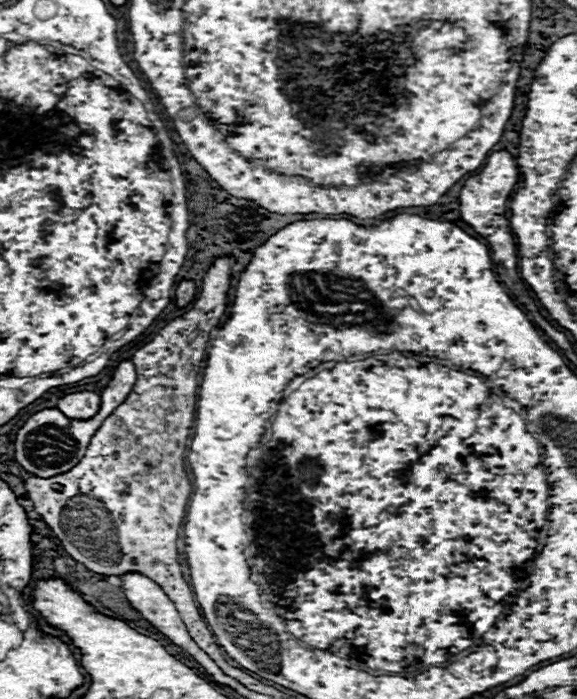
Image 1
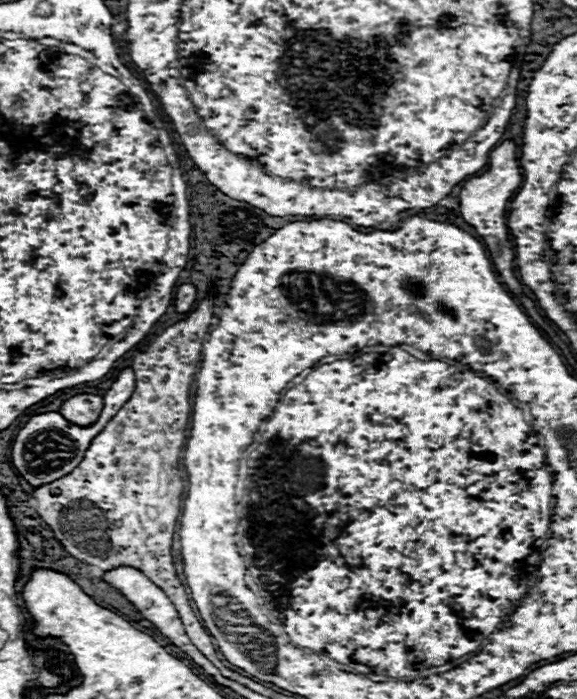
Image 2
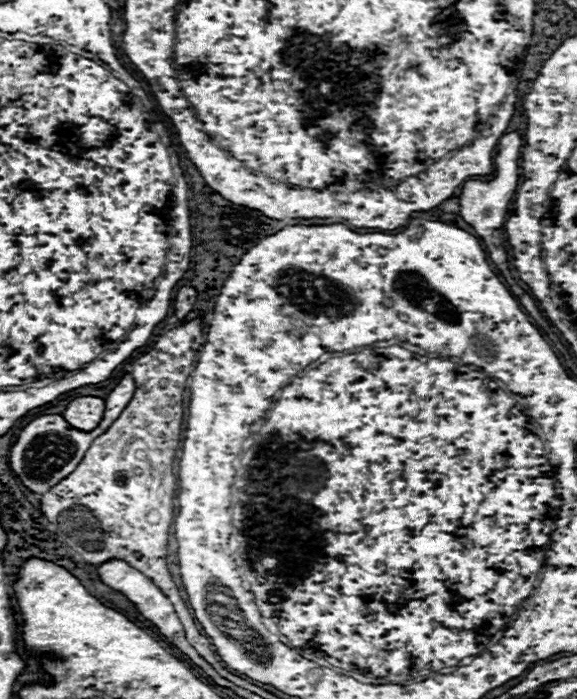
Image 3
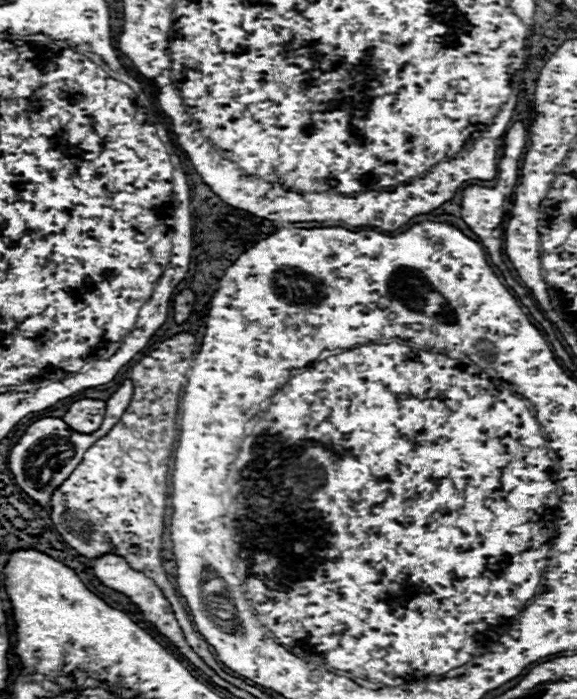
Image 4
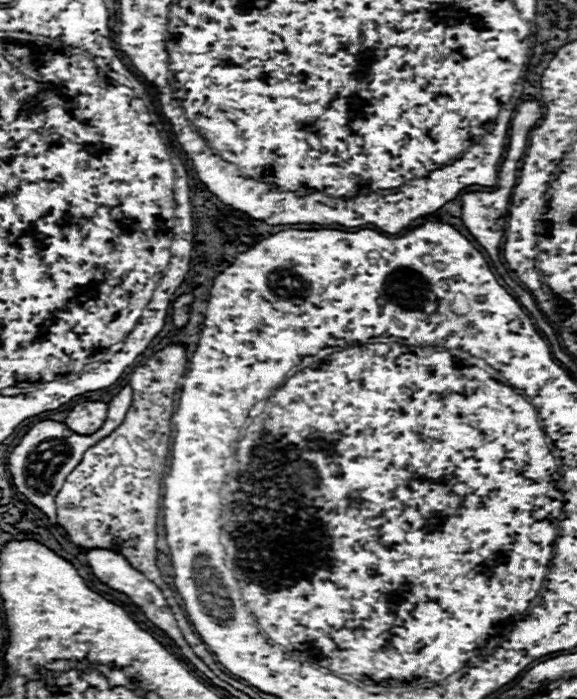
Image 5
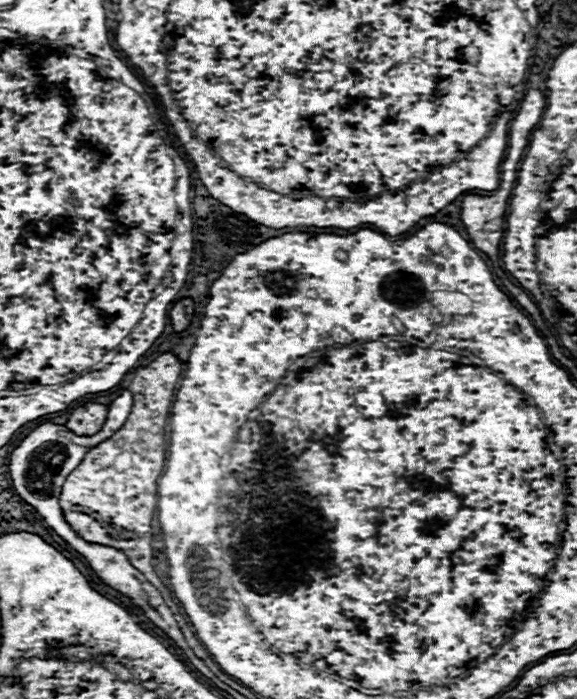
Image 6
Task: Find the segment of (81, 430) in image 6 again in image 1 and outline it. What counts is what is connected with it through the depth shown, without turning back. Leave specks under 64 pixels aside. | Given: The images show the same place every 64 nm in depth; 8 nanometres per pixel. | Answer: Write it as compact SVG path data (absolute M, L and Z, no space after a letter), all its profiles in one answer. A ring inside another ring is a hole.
M84 390L84 392L72 392L58 400L58 408L68 418L92 418L100 408L100 396L96 392Z

